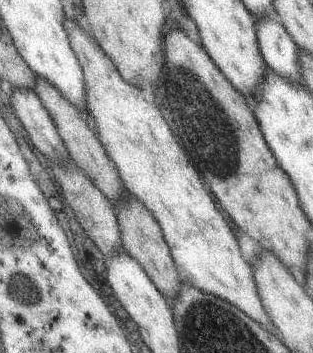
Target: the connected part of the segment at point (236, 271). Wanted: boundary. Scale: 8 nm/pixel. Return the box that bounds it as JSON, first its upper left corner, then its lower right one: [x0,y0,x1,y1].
[65,16,272,331]

